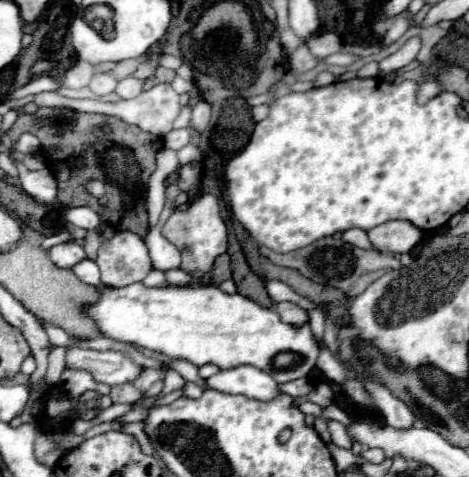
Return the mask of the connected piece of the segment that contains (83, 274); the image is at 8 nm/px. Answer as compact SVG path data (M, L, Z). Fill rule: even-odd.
M82 259L80 263L76 263L76 267L72 267L72 271L76 273L76 277L88 285L100 285L100 271L98 265L92 259Z

